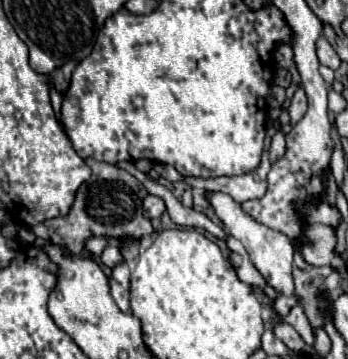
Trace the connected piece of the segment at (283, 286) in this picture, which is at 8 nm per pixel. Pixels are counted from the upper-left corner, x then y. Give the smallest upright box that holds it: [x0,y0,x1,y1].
[207,192,295,316]

